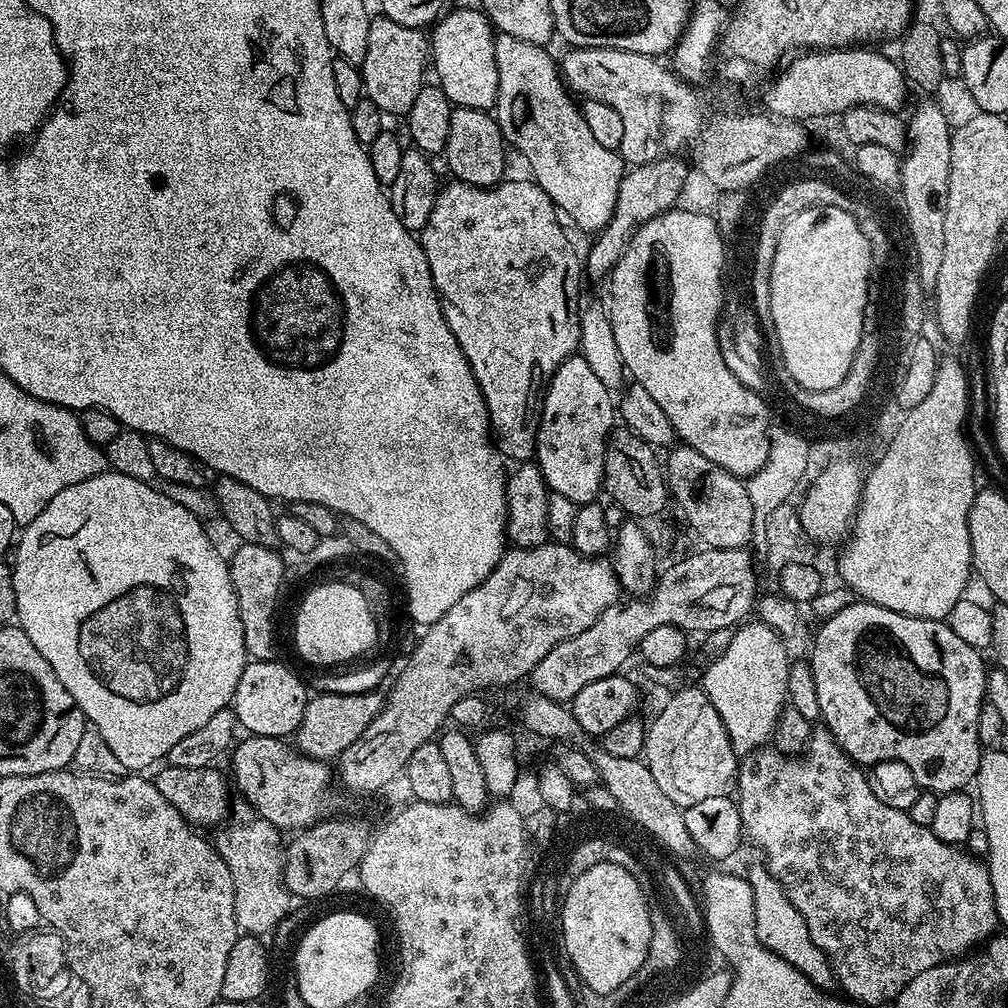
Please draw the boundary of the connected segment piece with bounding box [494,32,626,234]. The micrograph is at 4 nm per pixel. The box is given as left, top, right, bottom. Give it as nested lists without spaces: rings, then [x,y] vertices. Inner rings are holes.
[[[496,32],[495,38],[494,58],[498,62],[498,98],[494,115],[500,133],[511,147],[513,144],[528,159],[528,168],[532,171],[531,179],[552,199],[552,203],[565,217],[568,215],[584,232],[589,234],[601,232],[614,214],[614,206],[618,202],[618,186],[626,171],[626,165],[621,160],[619,151],[612,149],[611,152],[596,137],[595,130],[588,125],[587,118],[580,113],[579,106],[575,104],[577,101],[568,85],[564,83],[557,61],[554,56],[552,60],[547,47],[522,42],[522,38],[510,38],[510,34],[505,32]]]

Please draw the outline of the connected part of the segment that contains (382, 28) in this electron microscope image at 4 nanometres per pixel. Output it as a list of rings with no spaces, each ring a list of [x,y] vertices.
[[[373,15],[370,34],[366,34],[366,58],[358,67],[364,79],[365,97],[389,117],[403,117],[414,106],[418,90],[426,83],[424,71],[430,68],[429,37],[421,29],[402,26],[389,16]]]

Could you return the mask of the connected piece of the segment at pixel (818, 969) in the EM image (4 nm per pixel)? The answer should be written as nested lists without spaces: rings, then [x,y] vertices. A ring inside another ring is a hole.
[[[760,862],[749,866],[746,878],[754,890],[754,926],[756,927],[756,937],[760,939],[762,946],[766,946],[766,950],[778,954],[778,958],[790,962],[790,966],[794,966],[802,974],[806,974],[806,978],[810,978],[810,982],[814,982],[819,988],[831,989],[834,977],[830,962],[826,958],[826,954],[822,954],[822,950],[818,950],[818,946],[814,946],[814,942],[806,930],[806,918],[802,918],[802,914],[798,914],[794,902],[790,902],[790,898],[784,893],[784,887],[772,877],[767,866]]]

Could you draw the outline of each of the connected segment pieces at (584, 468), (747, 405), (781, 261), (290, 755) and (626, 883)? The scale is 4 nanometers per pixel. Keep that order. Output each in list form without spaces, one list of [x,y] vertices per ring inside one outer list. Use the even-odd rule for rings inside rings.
[[[580,354],[570,357],[566,362],[562,362],[562,366],[558,366],[558,370],[552,375],[552,381],[544,390],[544,406],[540,410],[540,425],[536,431],[536,455],[534,457],[534,463],[542,470],[544,481],[548,483],[551,491],[562,494],[566,498],[570,498],[570,502],[574,502],[578,506],[582,504],[591,504],[599,497],[596,495],[601,495],[604,486],[604,447],[608,444],[608,437],[614,428],[612,419],[615,421],[617,416],[618,412],[614,407],[613,393],[602,384],[601,379],[594,374],[593,370],[590,370],[589,363],[586,362]]]
[[[673,206],[667,212],[650,218],[641,228],[636,229],[626,246],[626,250],[612,267],[610,273],[612,285],[608,288],[608,296],[612,301],[606,304],[606,311],[609,322],[613,326],[614,340],[617,342],[621,362],[624,364],[627,375],[635,383],[640,384],[642,390],[646,390],[646,394],[650,394],[650,398],[654,398],[654,402],[658,402],[662,406],[662,414],[666,414],[666,418],[670,418],[670,426],[676,431],[677,437],[683,443],[689,444],[694,450],[698,450],[698,454],[710,458],[710,462],[718,462],[718,466],[730,470],[730,474],[747,478],[753,476],[758,470],[762,470],[762,466],[770,454],[770,446],[768,445],[770,430],[765,425],[764,408],[761,408],[760,400],[752,396],[752,393],[745,392],[744,389],[740,388],[739,384],[736,384],[736,380],[733,380],[728,371],[725,371],[713,339],[712,322],[716,315],[717,305],[720,303],[719,280],[716,280],[716,276],[719,275],[720,269],[720,250],[724,246],[725,237],[722,235],[721,225],[704,210],[689,210],[684,206]]]
[[[818,206],[783,221],[766,291],[768,312],[780,343],[778,355],[784,360],[786,370],[806,390],[828,391],[846,378],[863,334],[864,309],[870,301],[868,275],[873,272],[870,242],[862,234],[860,220],[851,212],[838,210],[838,206]]]
[[[248,734],[243,738],[245,740],[241,739],[230,752],[230,780],[235,791],[237,788],[248,799],[249,806],[256,808],[257,817],[281,830],[303,830],[329,815],[334,772],[328,769],[331,767],[325,761],[304,755],[287,739],[279,736]]]
[[[598,863],[590,866],[578,878],[571,890],[572,897],[566,902],[566,910],[559,915],[559,935],[563,938],[562,952],[569,956],[575,968],[579,983],[584,983],[589,993],[610,995],[616,992],[624,982],[636,974],[650,950],[651,920],[648,913],[649,900],[642,894],[642,886],[634,882],[634,874],[630,870],[622,870],[622,866]]]

